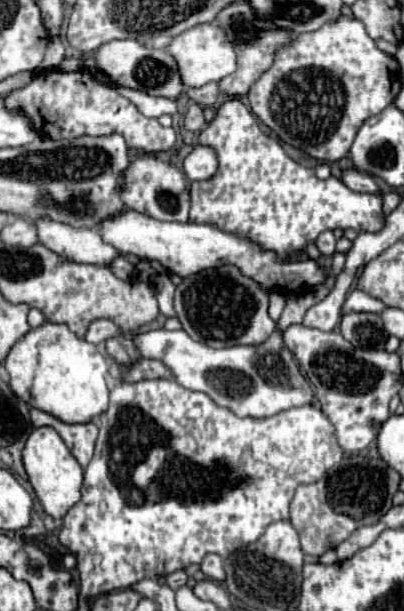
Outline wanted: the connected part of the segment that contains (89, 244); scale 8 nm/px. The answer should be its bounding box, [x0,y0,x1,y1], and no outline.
[36,219,124,267]

